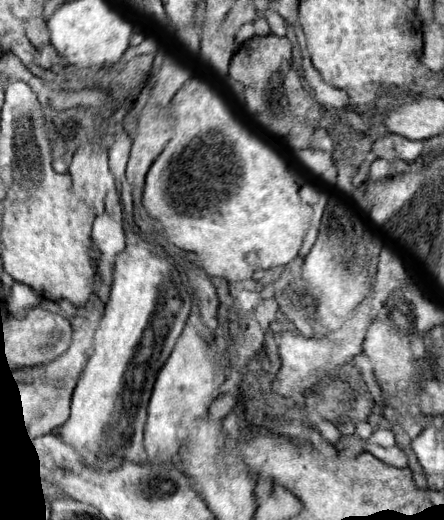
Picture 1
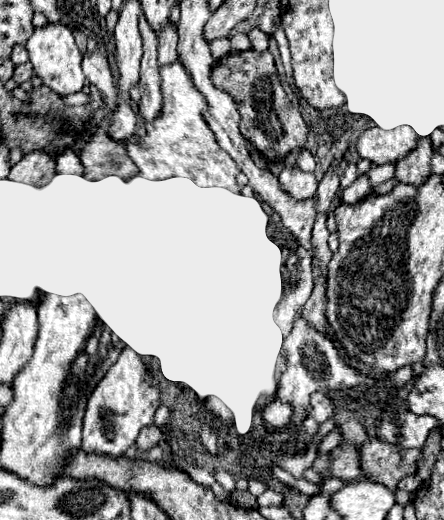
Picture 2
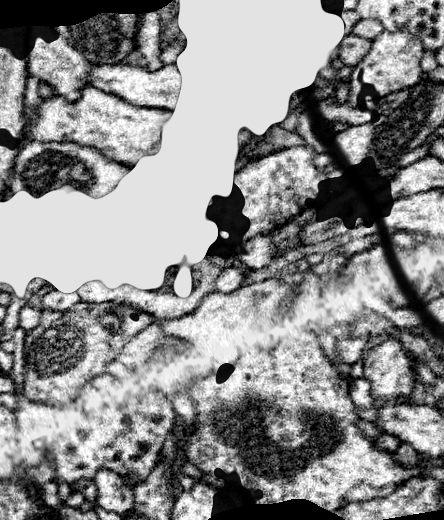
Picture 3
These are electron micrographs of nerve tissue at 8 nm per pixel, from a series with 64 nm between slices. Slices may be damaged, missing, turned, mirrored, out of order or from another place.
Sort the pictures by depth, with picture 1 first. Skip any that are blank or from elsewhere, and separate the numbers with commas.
1, 2, 3

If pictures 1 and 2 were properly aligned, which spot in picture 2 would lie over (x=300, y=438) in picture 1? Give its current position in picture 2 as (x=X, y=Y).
(x=205, y=487)

